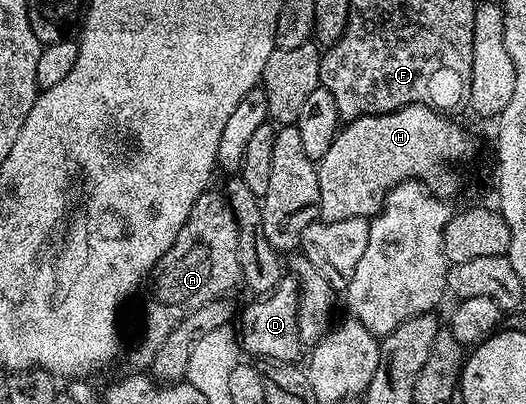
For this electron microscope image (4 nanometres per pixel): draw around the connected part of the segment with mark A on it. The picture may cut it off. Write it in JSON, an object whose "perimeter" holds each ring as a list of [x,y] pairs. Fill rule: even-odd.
{"perimeter":[[[209,190],[194,202],[190,218],[174,238],[174,246],[152,268],[146,284],[148,297],[144,300],[144,337],[132,352],[133,362],[151,365],[152,355],[170,338],[170,330],[182,318],[198,310],[198,306],[206,306],[206,302],[225,299],[240,283],[236,219],[223,191]]]}

